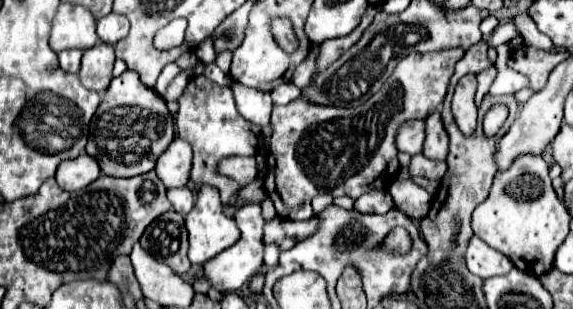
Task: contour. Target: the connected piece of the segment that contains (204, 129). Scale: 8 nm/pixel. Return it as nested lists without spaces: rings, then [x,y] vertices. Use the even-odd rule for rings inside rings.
[[[193,76],[185,88],[185,92],[179,98],[179,112],[175,118],[177,134],[179,138],[187,140],[193,148],[193,170],[191,180],[195,184],[211,184],[219,188],[223,204],[229,204],[229,198],[237,194],[239,186],[227,176],[217,174],[217,162],[225,156],[253,156],[257,152],[259,134],[261,130],[253,126],[249,120],[245,120],[235,106],[231,88],[223,88],[205,76]]]

